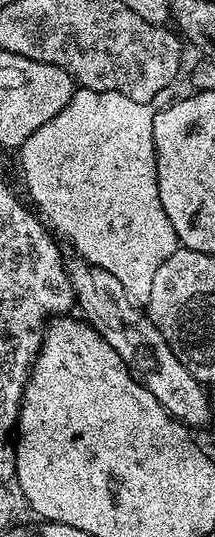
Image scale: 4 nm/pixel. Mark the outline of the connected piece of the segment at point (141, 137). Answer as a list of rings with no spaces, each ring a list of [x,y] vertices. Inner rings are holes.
[[[77,87],[73,91],[70,102],[66,106],[62,106],[62,111],[54,114],[54,118],[50,118],[50,122],[46,122],[46,126],[34,130],[34,134],[30,134],[30,138],[26,138],[26,142],[18,150],[20,168],[24,171],[24,184],[28,187],[29,197],[27,196],[27,199],[34,205],[35,211],[46,221],[47,227],[57,237],[65,236],[76,247],[75,255],[79,259],[88,261],[94,268],[101,268],[114,274],[114,278],[118,278],[118,282],[122,282],[128,297],[137,302],[146,302],[150,298],[150,282],[154,282],[154,274],[158,271],[158,266],[162,266],[162,262],[166,262],[166,258],[170,258],[170,254],[174,254],[178,247],[174,226],[170,226],[170,218],[166,218],[166,210],[162,210],[162,198],[158,198],[158,174],[156,173],[154,126],[152,125],[157,111],[167,108],[169,103],[168,92],[159,92],[149,103],[143,104],[134,102],[117,92],[95,92],[89,88]]]

